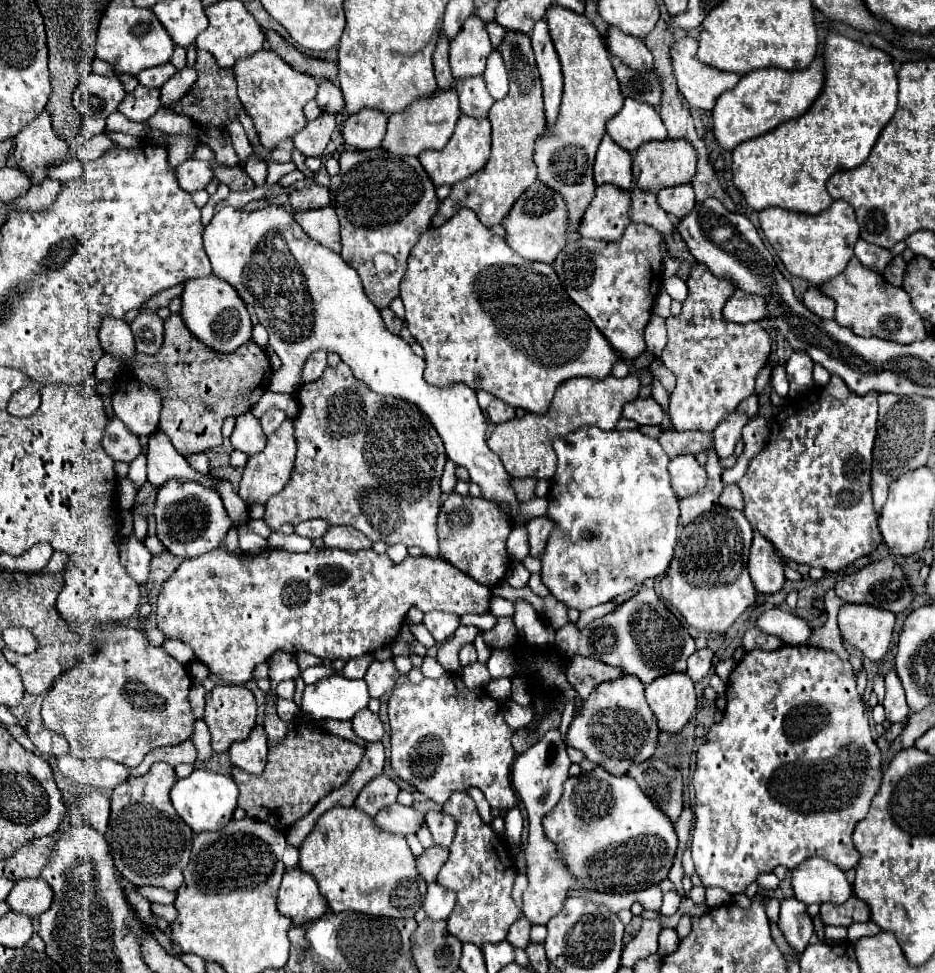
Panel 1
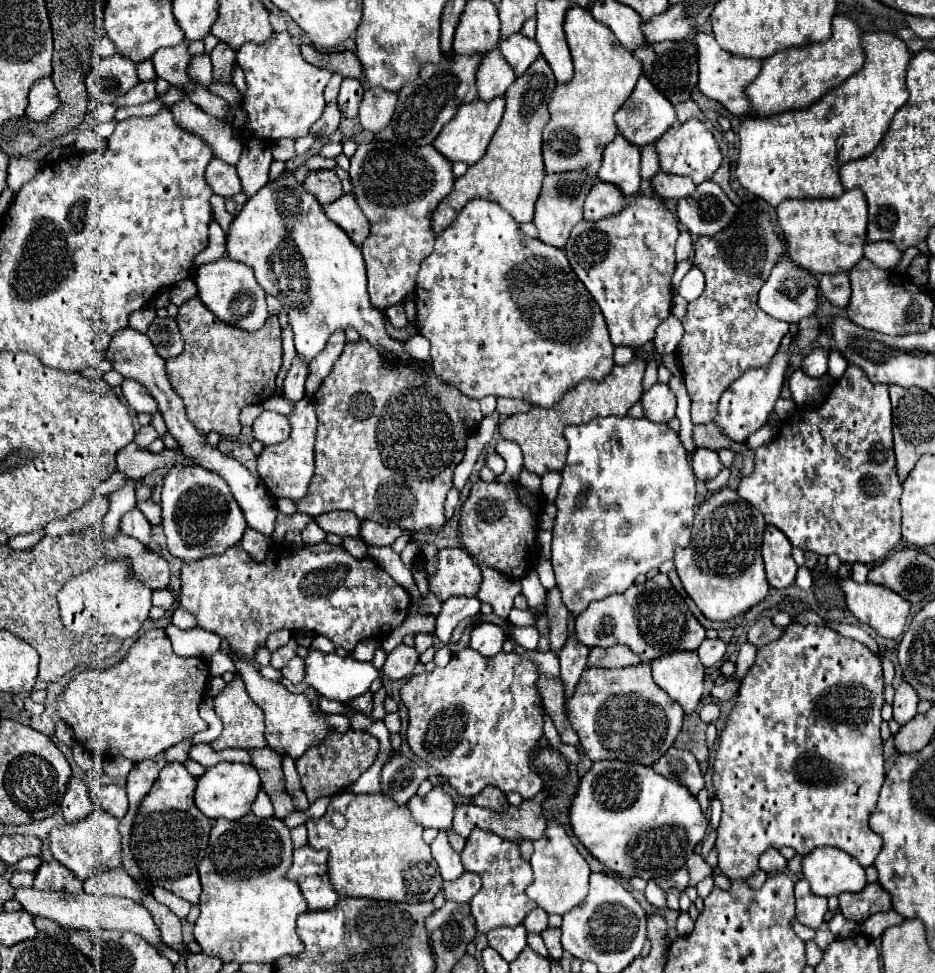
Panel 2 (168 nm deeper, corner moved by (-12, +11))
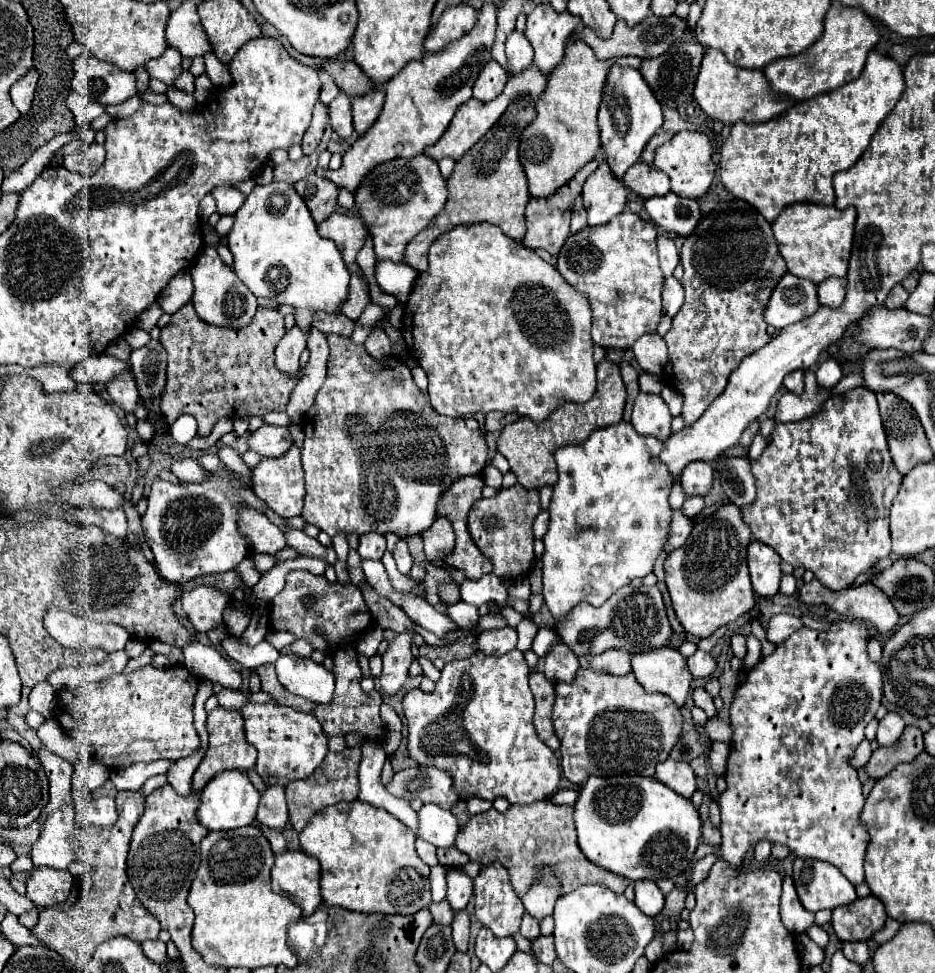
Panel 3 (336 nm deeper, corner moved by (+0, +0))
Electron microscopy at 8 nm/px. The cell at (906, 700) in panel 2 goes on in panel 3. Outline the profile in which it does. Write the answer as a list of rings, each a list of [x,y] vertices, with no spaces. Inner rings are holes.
[[[886,713],[882,719],[880,719],[880,727],[878,727],[878,733],[876,733],[876,741],[880,747],[890,747],[898,741],[898,737],[902,735],[904,731],[904,719],[898,715],[898,713]]]

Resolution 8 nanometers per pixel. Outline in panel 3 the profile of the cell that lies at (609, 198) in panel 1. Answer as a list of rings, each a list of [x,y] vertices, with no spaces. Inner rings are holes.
[[[576,199],[572,207],[572,233],[578,233],[586,227],[586,211],[582,209],[582,201]]]

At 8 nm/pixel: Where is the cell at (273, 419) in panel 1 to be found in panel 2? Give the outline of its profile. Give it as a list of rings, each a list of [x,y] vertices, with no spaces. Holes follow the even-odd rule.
[[[298,356],[292,362],[292,368],[288,370],[286,378],[284,378],[284,386],[282,386],[282,396],[290,402],[298,402],[304,398],[304,384],[308,378],[308,370],[306,366],[302,366],[302,362],[298,362]]]

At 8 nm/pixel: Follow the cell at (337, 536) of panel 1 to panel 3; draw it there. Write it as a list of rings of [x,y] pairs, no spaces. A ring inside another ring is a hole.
[[[364,533],[360,535],[360,547],[358,553],[362,559],[382,559],[386,551],[386,539],[380,533]]]

